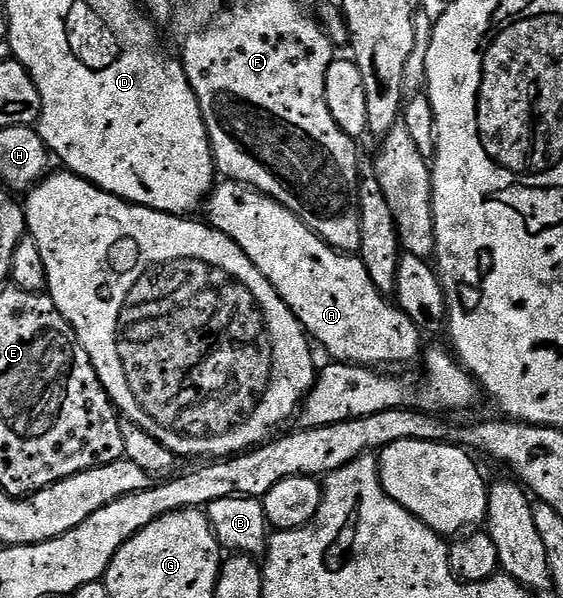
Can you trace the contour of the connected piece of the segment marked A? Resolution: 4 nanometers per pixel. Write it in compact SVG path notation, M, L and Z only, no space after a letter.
M222 181L211 191L205 211L209 226L240 245L289 305L307 336L317 346L319 343L331 360L378 369L381 363L408 363L418 350L420 355L423 332L401 307L380 294L361 258L335 251L284 205L246 183Z

